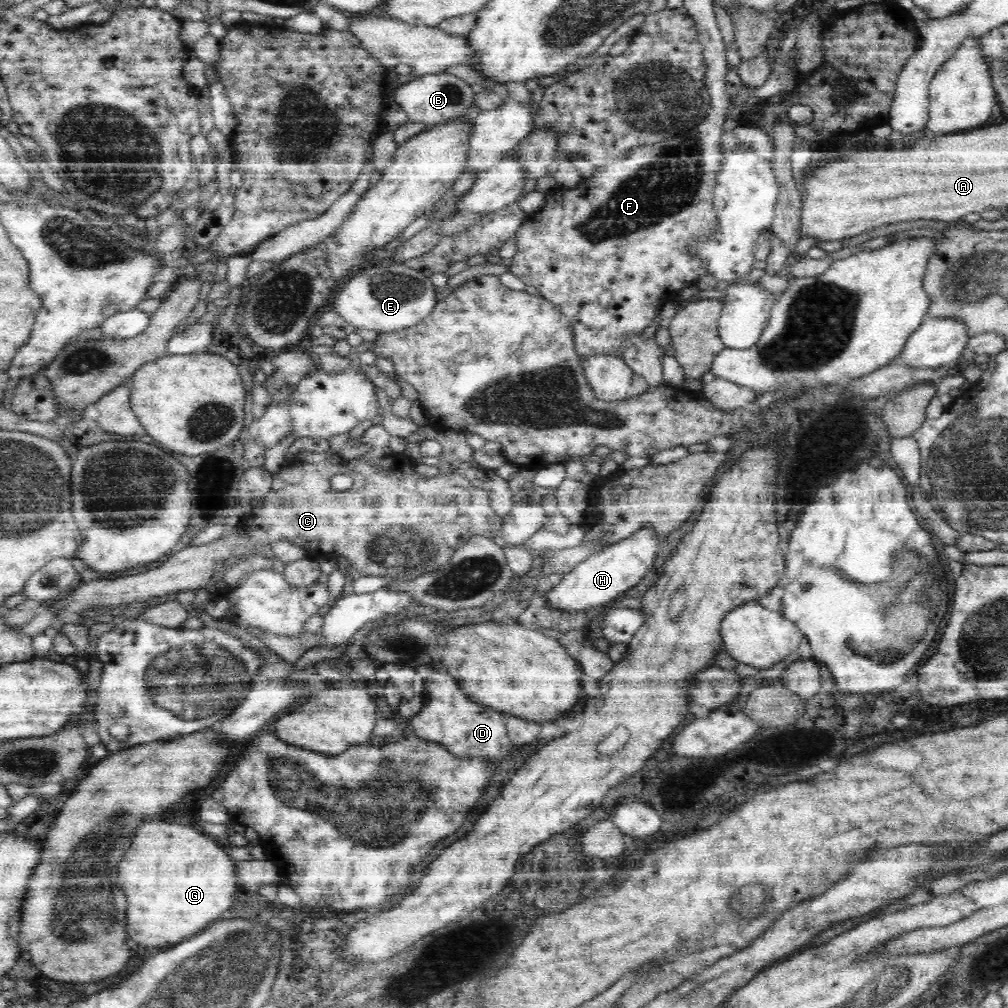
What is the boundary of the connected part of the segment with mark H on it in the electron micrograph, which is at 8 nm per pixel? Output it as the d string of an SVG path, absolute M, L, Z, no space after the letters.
M644 529L627 540L615 542L614 545L607 546L606 549L596 550L584 562L580 562L574 570L565 573L564 578L556 588L551 588L550 592L548 592L548 602L554 608L562 610L562 612L580 612L580 610L586 610L586 608L592 608L592 606L598 608L616 600L626 590L634 588L652 570L652 564L654 564L658 552L660 552L658 548L660 548L661 540L663 539L654 537L654 531Z

